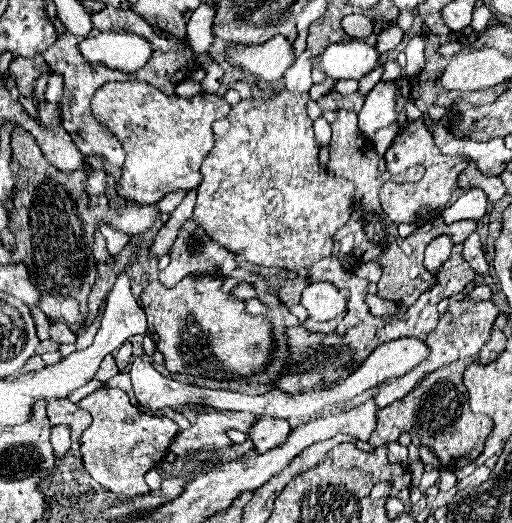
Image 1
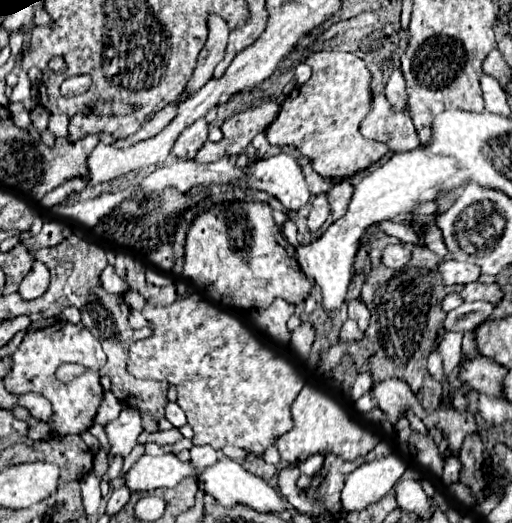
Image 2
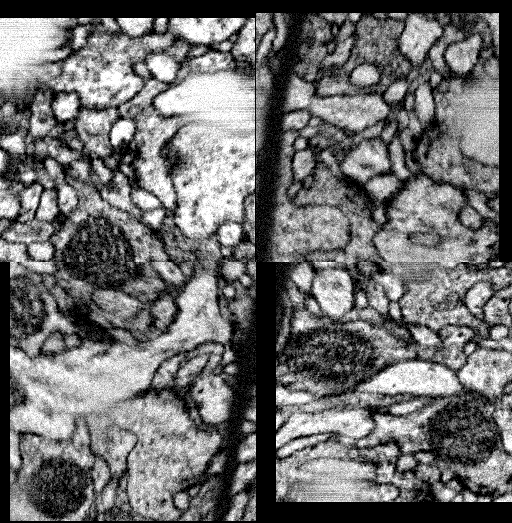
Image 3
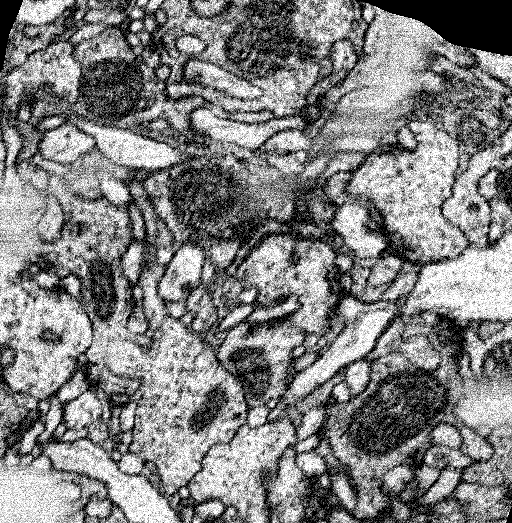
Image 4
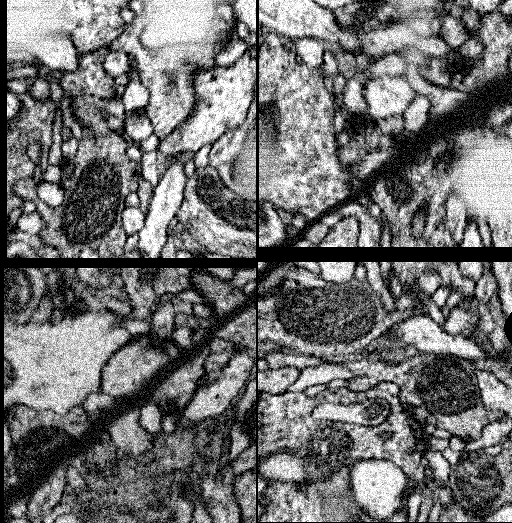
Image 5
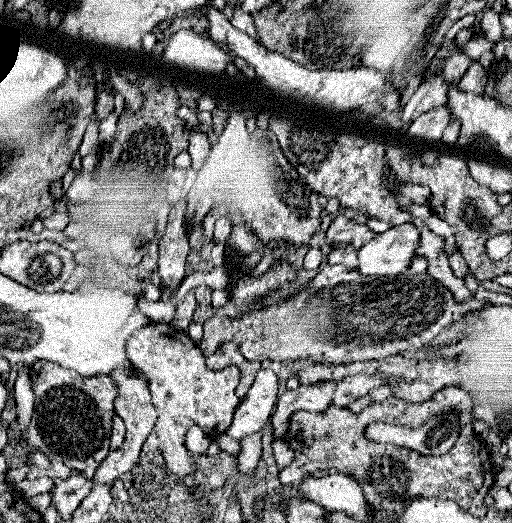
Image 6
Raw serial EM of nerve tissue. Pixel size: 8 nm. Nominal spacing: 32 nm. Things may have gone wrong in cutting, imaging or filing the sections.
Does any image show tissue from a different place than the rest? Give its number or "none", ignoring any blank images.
none

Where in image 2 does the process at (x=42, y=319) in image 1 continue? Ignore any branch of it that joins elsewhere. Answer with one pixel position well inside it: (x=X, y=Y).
(x=432, y=239)

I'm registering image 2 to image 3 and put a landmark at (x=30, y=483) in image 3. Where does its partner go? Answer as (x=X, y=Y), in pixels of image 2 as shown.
(x=468, y=60)

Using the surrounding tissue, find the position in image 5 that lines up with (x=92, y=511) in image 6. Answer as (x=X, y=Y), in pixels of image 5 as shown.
(x=43, y=503)

